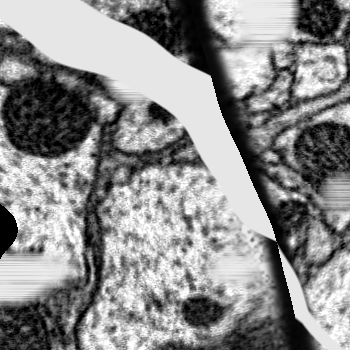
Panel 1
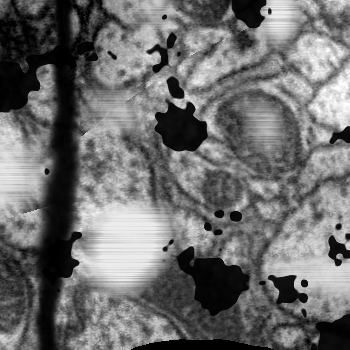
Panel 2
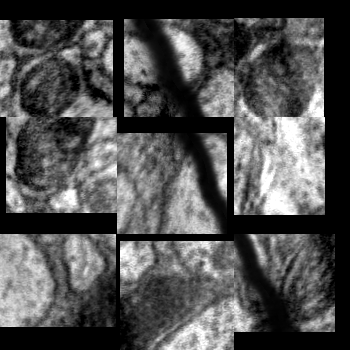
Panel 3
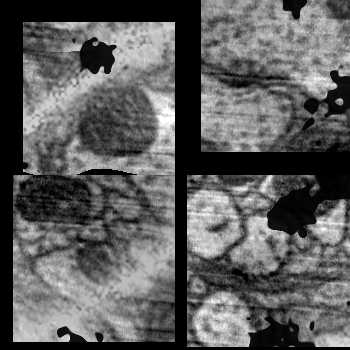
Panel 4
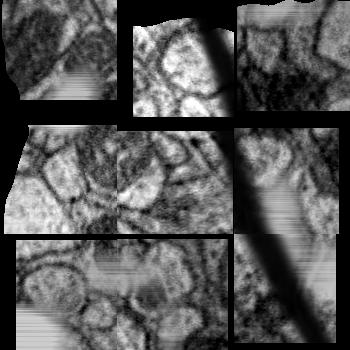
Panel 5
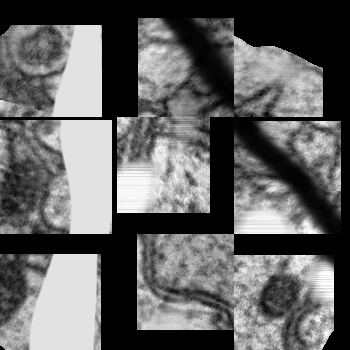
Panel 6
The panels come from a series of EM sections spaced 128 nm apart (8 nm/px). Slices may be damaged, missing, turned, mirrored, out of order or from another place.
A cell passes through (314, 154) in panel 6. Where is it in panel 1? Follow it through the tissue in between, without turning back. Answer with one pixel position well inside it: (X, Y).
(320, 248)

